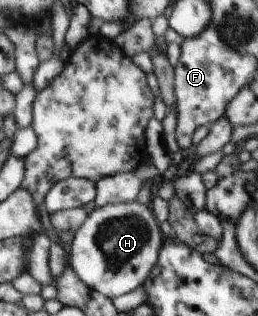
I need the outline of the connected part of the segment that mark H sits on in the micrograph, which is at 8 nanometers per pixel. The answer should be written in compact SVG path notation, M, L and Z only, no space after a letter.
M133 202L94 209L75 233L71 244L72 268L91 288L111 299L133 291L148 279L156 265L164 237L149 207Z

